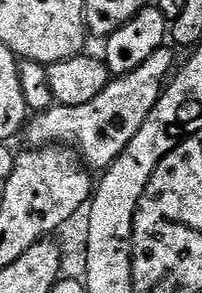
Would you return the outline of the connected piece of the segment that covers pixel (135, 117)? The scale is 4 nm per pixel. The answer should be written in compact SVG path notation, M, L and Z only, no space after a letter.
M169 47L155 51L155 55L147 59L147 63L135 67L135 71L127 75L113 77L109 85L103 87L99 95L95 95L95 99L90 99L87 103L79 103L79 107L67 107L54 103L49 109L38 112L28 122L23 137L26 137L29 140L28 144L33 147L75 146L77 156L90 170L108 169L131 143L131 139L135 139L139 127L143 127L147 115L151 115L155 103L161 98L175 69L172 51L174 52Z

